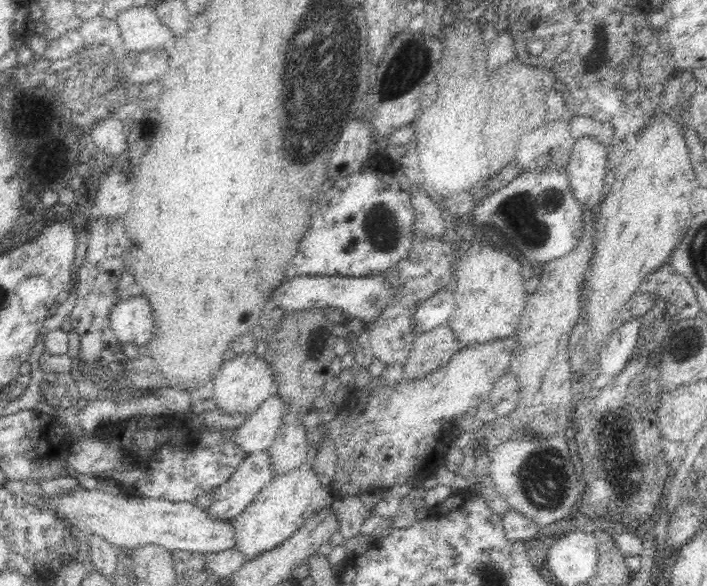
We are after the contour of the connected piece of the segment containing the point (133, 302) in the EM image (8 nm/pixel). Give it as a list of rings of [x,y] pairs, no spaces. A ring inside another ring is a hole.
[[[130,296],[112,307],[109,319],[120,344],[130,343],[143,351],[153,337],[154,319],[148,299]]]

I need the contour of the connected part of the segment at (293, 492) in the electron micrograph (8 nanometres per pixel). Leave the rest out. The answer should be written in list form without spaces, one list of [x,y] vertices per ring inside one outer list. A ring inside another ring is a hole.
[[[306,462],[300,464],[298,468],[282,473],[284,473],[284,476],[276,476],[272,482],[266,484],[250,505],[233,521],[234,535],[236,535],[235,547],[238,548],[238,551],[244,555],[247,561],[257,558],[268,550],[273,550],[276,546],[291,538],[310,517],[319,510],[328,508],[336,498],[330,492],[330,485],[322,485],[318,475],[316,475],[315,467],[313,469],[308,467]]]

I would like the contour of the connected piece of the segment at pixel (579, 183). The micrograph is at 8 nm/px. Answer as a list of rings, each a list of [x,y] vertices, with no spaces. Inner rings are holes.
[[[580,137],[573,146],[570,160],[566,166],[572,194],[583,204],[583,208],[598,208],[604,198],[603,186],[608,170],[606,168],[606,147],[591,137]]]

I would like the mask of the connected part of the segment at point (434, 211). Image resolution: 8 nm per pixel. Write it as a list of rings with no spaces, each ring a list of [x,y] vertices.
[[[410,189],[409,200],[412,201],[416,218],[413,221],[413,230],[427,238],[440,238],[446,232],[444,217],[437,203],[424,189]]]

